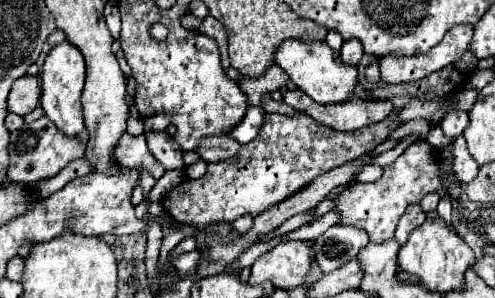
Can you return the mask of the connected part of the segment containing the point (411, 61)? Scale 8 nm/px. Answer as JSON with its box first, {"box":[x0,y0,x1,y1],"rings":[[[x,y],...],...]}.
{"box":[379,25,473,85],"rings":[[[455,25],[439,45],[429,49],[421,55],[387,55],[379,59],[381,65],[381,79],[385,83],[397,85],[407,81],[423,79],[451,63],[455,63],[469,47],[473,37],[471,25]]]}

